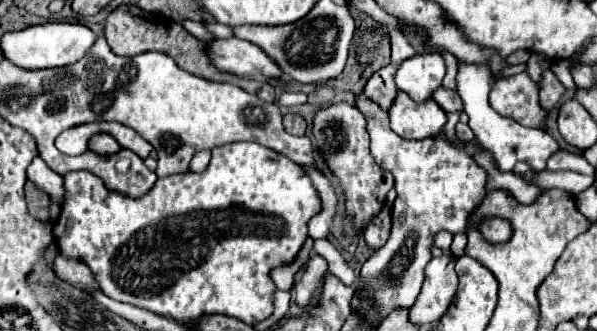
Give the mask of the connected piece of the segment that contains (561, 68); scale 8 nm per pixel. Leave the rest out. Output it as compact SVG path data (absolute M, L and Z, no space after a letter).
M564 59L555 61L551 64L551 66L556 66L551 67L551 70L554 72L558 80L564 85L566 89L572 89L576 87L569 70L571 61L572 60L570 59Z

